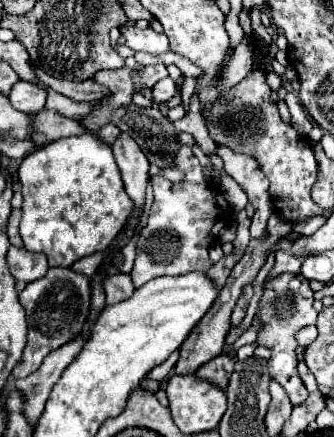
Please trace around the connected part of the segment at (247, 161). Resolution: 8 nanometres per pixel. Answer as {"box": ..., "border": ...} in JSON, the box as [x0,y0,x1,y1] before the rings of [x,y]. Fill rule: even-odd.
{"box":[215,144,273,238],"border":[[[217,144],[215,150],[225,162],[225,170],[233,180],[247,192],[249,202],[255,206],[255,216],[251,224],[251,236],[259,238],[265,234],[265,226],[269,216],[273,214],[273,200],[269,198],[269,182],[257,164],[257,160],[249,154],[239,154],[227,146]]]}

